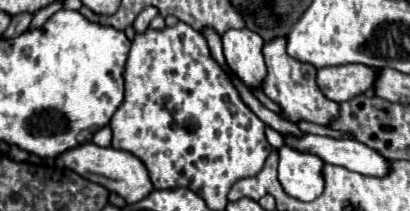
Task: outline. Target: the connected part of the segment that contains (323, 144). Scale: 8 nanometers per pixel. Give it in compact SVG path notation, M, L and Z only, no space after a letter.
M287 134L283 140L285 146L297 152L317 154L327 164L343 166L365 176L385 176L385 172L389 172L389 162L357 140L337 140L315 134L303 134L301 138Z

